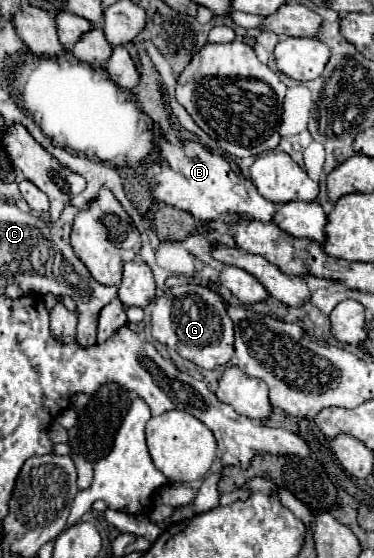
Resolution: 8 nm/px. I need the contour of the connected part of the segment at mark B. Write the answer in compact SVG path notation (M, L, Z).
M160 139L160 161L146 169L146 179L154 183L154 197L168 205L188 211L202 221L262 221L270 223L276 213L276 205L264 199L250 179L236 175L222 155L212 155L200 143L170 143Z

